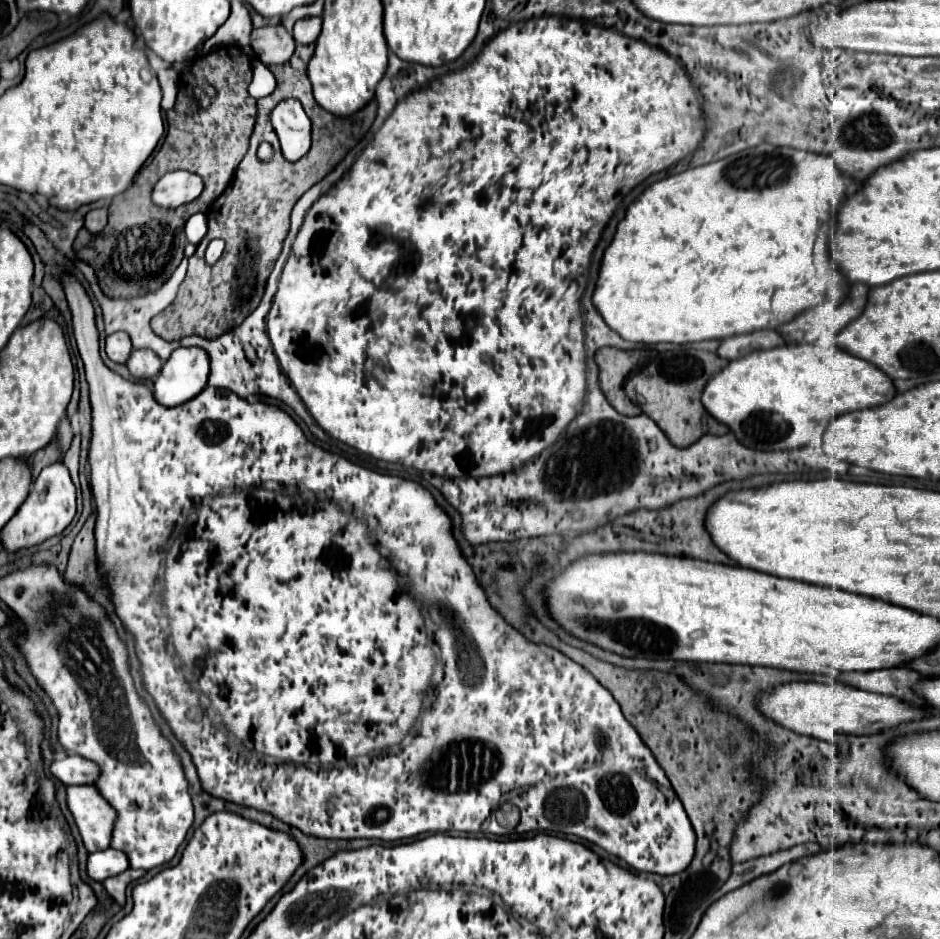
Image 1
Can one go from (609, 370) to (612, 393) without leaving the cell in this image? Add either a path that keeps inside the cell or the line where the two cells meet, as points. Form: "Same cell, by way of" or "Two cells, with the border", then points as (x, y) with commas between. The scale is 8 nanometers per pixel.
Same cell, by way of (613, 381)

